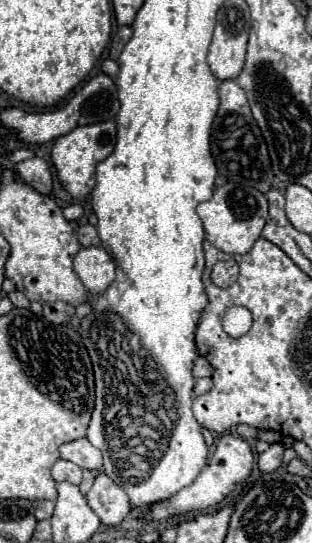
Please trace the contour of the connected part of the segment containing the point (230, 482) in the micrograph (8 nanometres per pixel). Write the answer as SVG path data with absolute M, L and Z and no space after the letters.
M222 435L216 451L208 463L208 467L196 477L196 481L192 485L188 485L186 489L178 491L172 499L164 501L164 503L156 503L150 507L150 511L146 513L146 519L152 521L166 521L170 515L178 515L178 513L188 513L188 511L196 511L196 509L208 509L214 507L216 503L220 503L224 497L228 497L240 483L244 483L250 473L254 469L254 455L252 449L248 445L246 439L238 437L238 435Z

